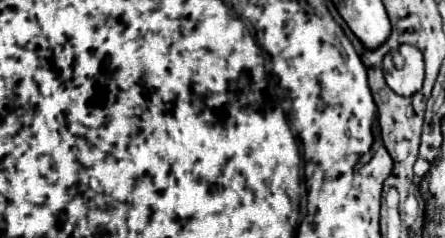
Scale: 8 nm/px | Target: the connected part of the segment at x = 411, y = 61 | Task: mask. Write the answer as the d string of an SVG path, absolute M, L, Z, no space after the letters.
M401 45L397 51L403 55L405 65L401 69L397 69L395 65L389 65L389 67L383 69L383 73L385 73L387 85L397 95L411 97L423 85L423 75L425 75L425 71L423 71L423 55L413 45Z

